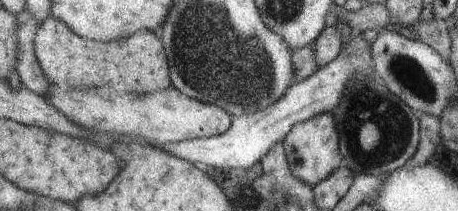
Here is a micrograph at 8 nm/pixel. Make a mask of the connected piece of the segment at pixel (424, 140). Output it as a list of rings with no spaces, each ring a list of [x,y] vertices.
[[[418,113],[419,142],[413,156],[403,164],[403,168],[415,168],[429,164],[429,158],[435,154],[435,148],[440,141],[440,120],[439,117],[429,116],[429,114]]]

